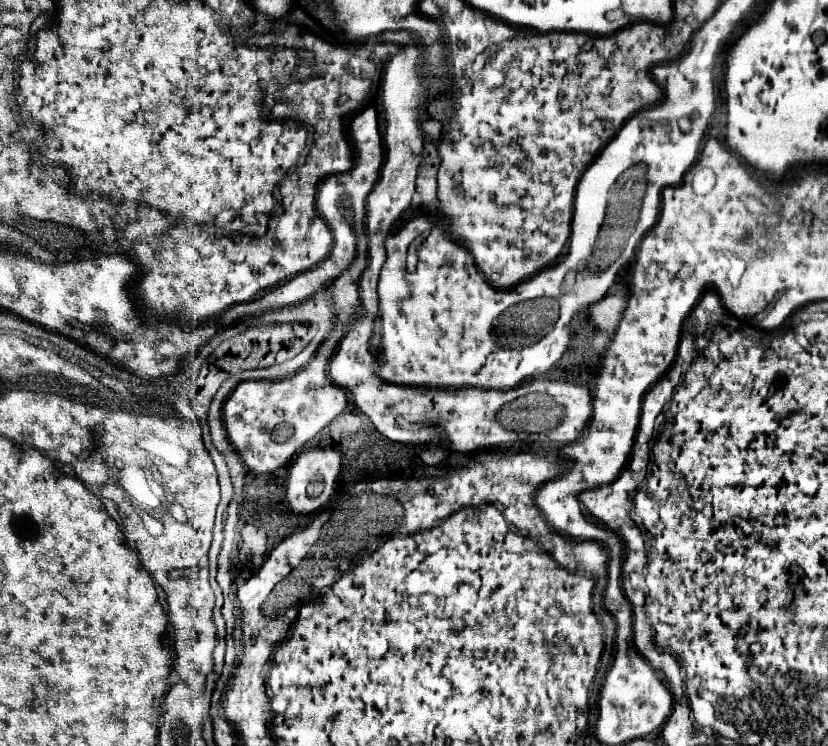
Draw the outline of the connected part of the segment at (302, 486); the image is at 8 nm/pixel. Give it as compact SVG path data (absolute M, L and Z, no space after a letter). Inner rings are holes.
M333 446L325 448L313 447L303 451L291 467L289 485L287 485L287 503L293 513L313 515L319 512L336 491L336 485L341 473L341 453Z

